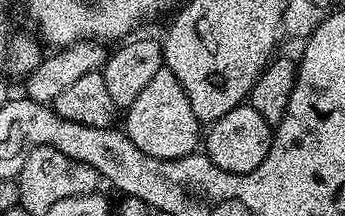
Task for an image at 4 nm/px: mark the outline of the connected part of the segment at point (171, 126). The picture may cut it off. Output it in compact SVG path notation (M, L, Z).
M163 68L148 80L140 96L125 111L124 129L134 144L146 155L160 159L178 159L193 153L200 144L202 124L188 104L188 96L172 71Z

